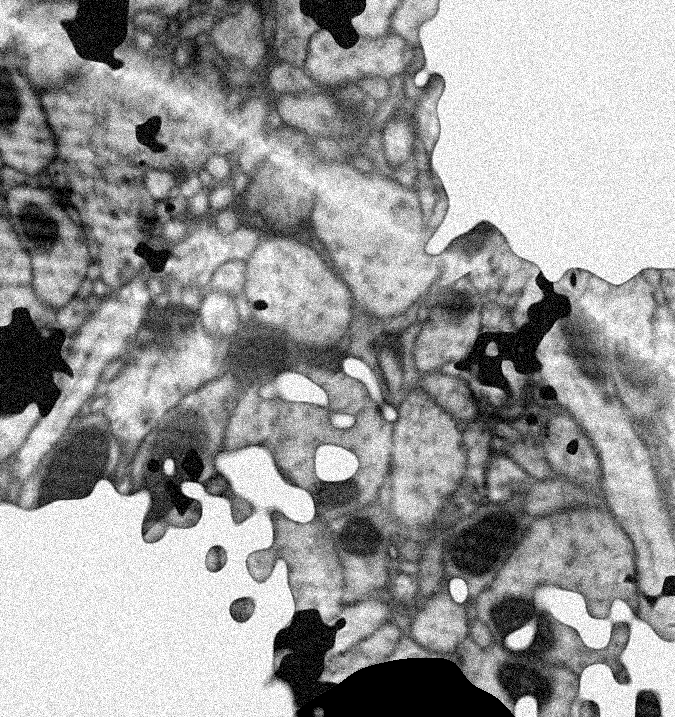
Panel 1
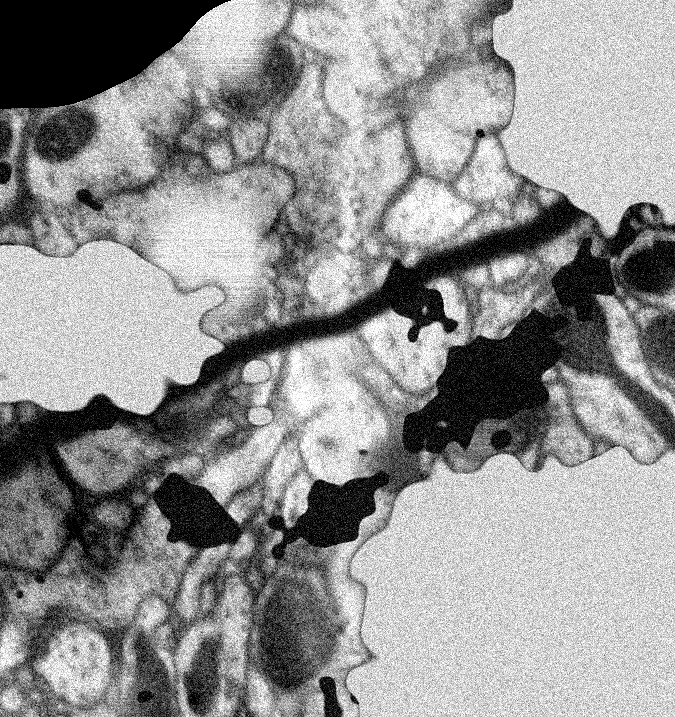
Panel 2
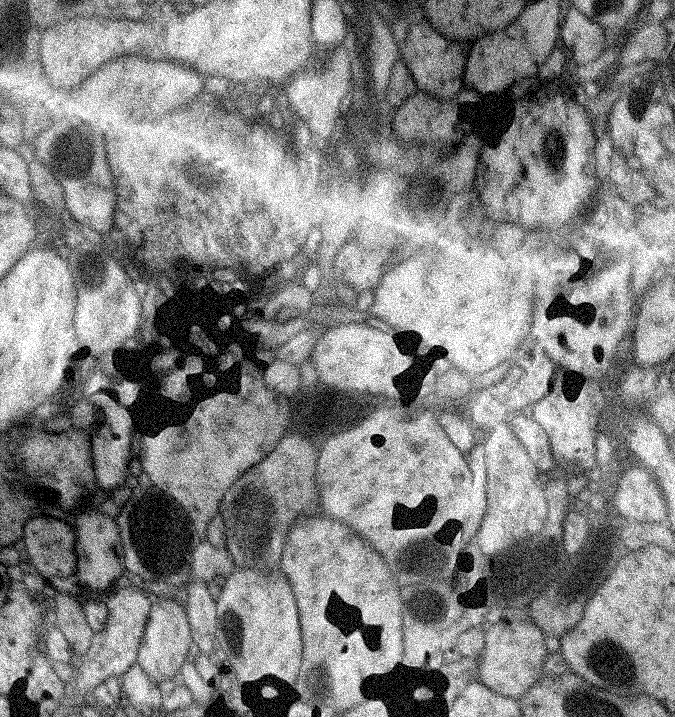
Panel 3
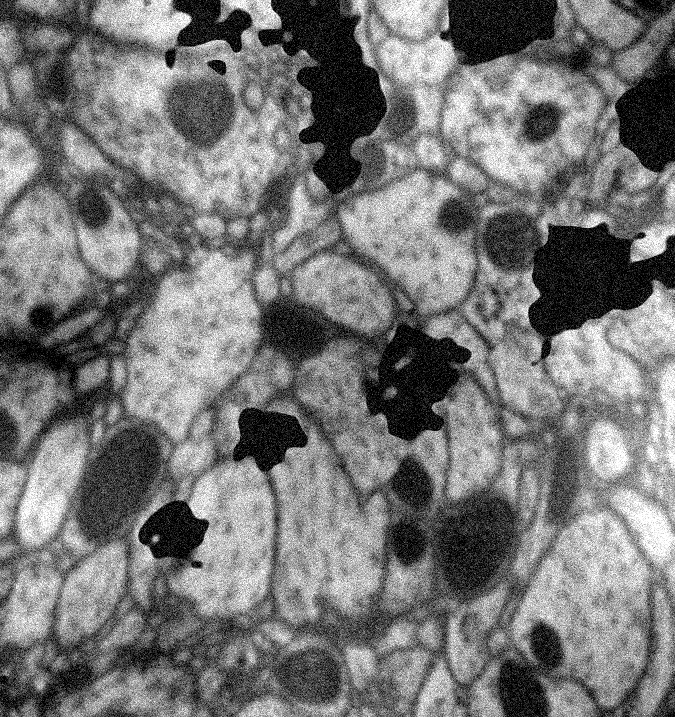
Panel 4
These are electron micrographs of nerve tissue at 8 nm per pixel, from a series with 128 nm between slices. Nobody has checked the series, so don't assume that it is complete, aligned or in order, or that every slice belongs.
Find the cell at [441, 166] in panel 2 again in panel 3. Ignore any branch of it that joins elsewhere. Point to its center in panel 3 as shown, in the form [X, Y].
[442, 67]

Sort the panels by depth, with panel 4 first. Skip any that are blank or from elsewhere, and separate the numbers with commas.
4, 3, 1, 2

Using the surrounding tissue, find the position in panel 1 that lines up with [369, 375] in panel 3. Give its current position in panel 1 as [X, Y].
[299, 302]

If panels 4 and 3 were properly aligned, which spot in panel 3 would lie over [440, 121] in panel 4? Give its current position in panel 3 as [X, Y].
[470, 176]

